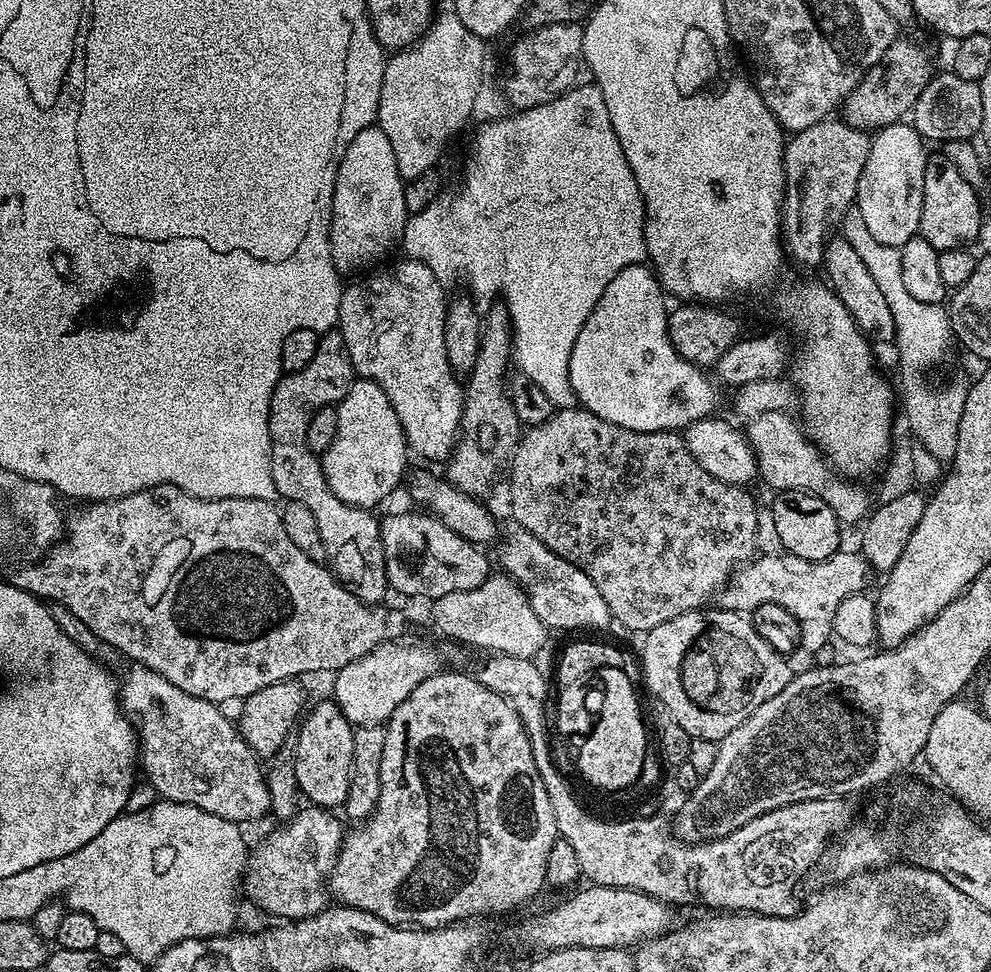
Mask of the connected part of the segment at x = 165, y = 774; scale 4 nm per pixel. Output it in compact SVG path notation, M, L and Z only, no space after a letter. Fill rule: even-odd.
M133 665L124 676L118 688L121 709L130 716L136 729L138 760L141 771L146 774L147 783L154 786L157 795L176 804L198 806L215 817L232 823L254 822L271 813L272 803L267 777L259 759L240 736L237 725L228 720L224 710L208 700L188 695L168 679L144 665Z

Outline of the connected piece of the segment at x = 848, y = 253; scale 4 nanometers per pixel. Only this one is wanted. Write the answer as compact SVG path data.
M843 238L829 239L828 245L824 248L822 271L828 275L826 280L832 291L846 306L846 310L850 310L850 318L854 318L854 322L859 326L860 331L868 337L869 341L895 341L894 314L890 314L890 306L887 305L882 290L878 290L878 282L874 282L870 270L866 270L862 258L858 258L854 246L850 246L848 240Z

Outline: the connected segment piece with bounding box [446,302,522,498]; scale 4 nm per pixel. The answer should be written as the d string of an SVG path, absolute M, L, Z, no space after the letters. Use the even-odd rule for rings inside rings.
M496 302L492 308L482 316L482 331L480 334L480 349L478 358L474 362L471 372L466 376L466 387L464 390L464 414L460 419L460 434L451 456L446 461L446 479L458 490L462 490L468 496L484 498L484 495L492 488L500 467L509 463L510 457L516 451L516 444L522 435L522 425L515 414L511 398L506 391L506 381L510 376L510 361L512 355L512 320L508 317L508 307L503 302Z

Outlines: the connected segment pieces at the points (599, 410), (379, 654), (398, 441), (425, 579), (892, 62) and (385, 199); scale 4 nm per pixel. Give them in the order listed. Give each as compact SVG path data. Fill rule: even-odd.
M647 263L626 266L618 270L618 274L614 274L610 286L602 290L598 306L594 306L582 330L578 330L578 338L570 354L570 386L574 390L579 407L598 414L598 418L606 422L614 422L614 426L639 432L683 430L717 411L717 385L713 377L705 369L695 368L693 364L683 360L670 342L670 308L669 305L664 305L664 300L666 301L666 293L660 287L655 271Z
M386 640L370 654L336 669L331 695L353 726L384 724L418 685L441 671L440 652L434 645L404 643Z
M353 379L346 398L335 405L335 410L338 430L334 430L334 442L330 442L320 462L326 482L342 502L375 509L375 504L382 503L399 486L400 479L402 484L409 471L410 449L402 422L398 422L398 414L394 414L394 406L390 406L382 386L373 380Z
M404 512L383 521L380 539L384 542L389 589L404 596L425 596L425 601L431 602L451 592L465 592L487 580L490 569L487 558L480 553L483 551L454 534L435 516L420 512Z
M898 38L882 54L880 61L862 78L862 82L846 97L842 105L845 124L861 130L879 130L899 124L913 111L926 86L932 81L934 69L928 52L912 40ZM844 112L844 113L843 113Z
M377 126L358 130L358 134L354 134L354 142L346 146L346 154L338 166L334 182L332 225L328 237L332 247L332 265L337 272L363 273L379 265L379 260L395 244L397 247L401 243L404 224L410 215L406 210L405 183L399 176L393 147L383 130Z

